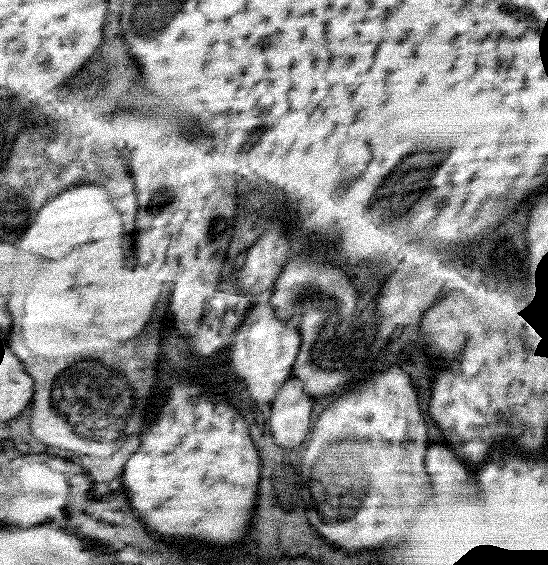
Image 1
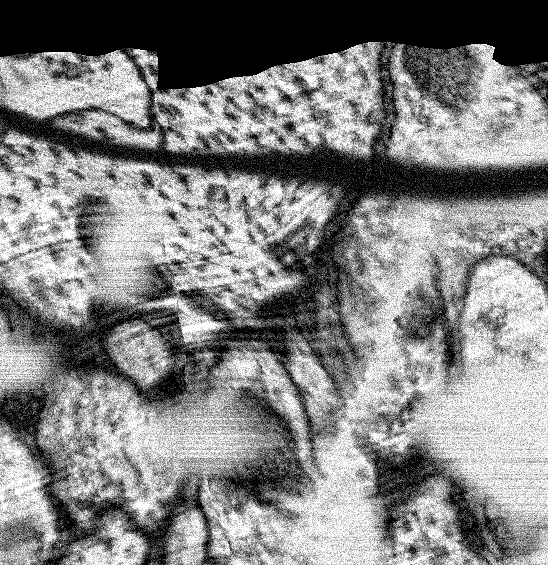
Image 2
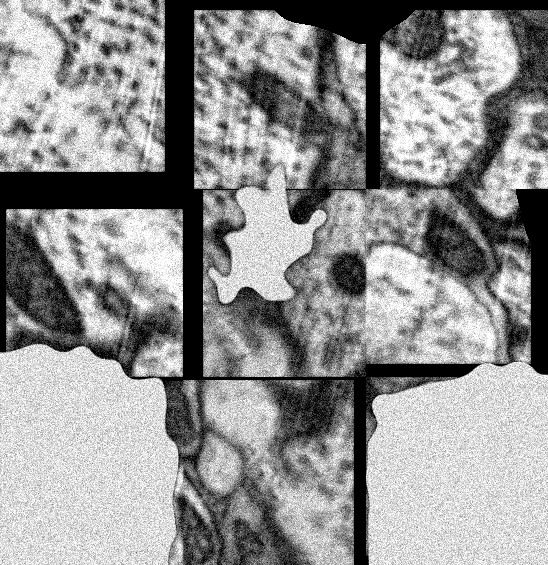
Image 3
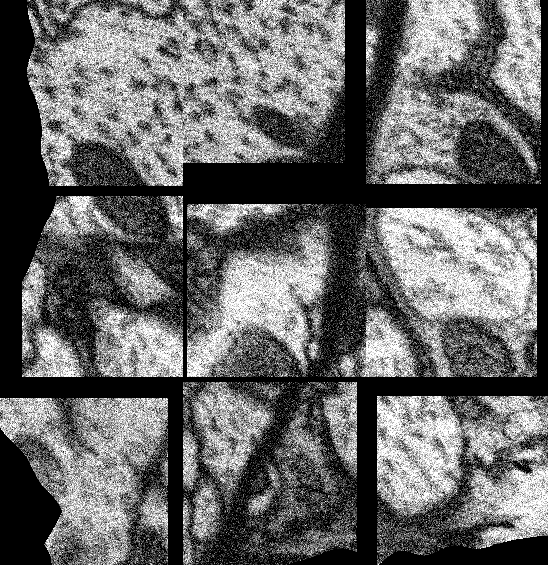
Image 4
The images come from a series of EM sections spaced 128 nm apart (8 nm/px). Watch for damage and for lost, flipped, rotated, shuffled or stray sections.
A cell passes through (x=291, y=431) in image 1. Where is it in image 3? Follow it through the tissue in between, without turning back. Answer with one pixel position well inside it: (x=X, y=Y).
(x=218, y=466)

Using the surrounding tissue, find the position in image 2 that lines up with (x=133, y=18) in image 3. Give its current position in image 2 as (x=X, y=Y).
(x=226, y=103)

